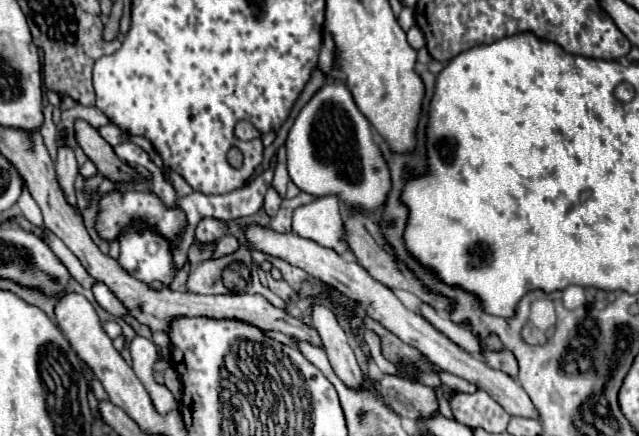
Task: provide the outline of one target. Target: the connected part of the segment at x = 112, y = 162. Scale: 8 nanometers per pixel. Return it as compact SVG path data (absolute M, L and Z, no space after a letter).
M76 119L74 121L74 137L76 143L82 147L82 151L88 155L88 159L96 165L96 169L106 175L112 181L132 181L136 177L136 173L118 159L118 155L112 151L112 147L98 135L98 131L82 121Z

